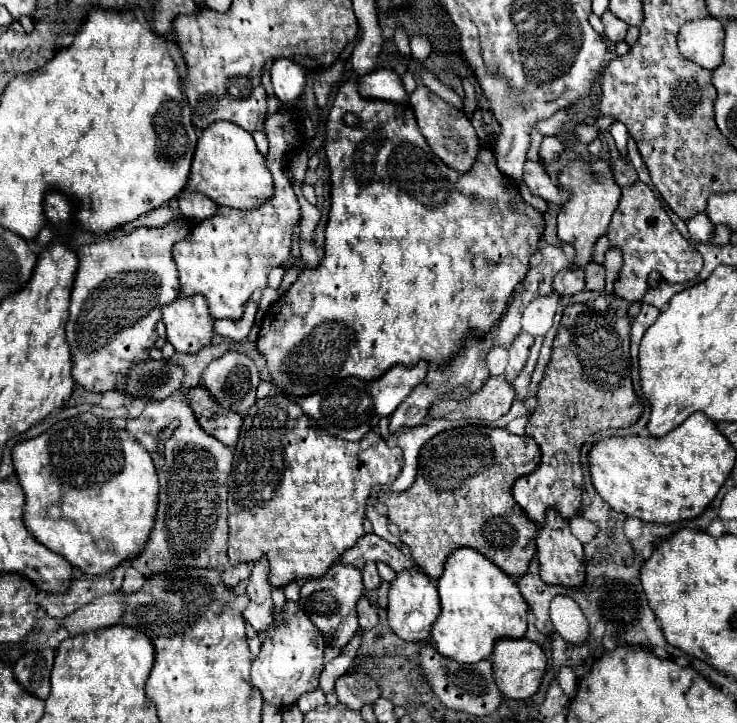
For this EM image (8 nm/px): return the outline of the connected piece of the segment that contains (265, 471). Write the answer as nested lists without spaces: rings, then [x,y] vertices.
[[[272,395],[272,397],[266,397],[266,399],[260,399],[254,403],[254,409],[250,409],[244,417],[244,427],[240,431],[240,441],[234,449],[234,465],[232,465],[232,473],[228,477],[228,487],[230,487],[230,493],[228,493],[228,525],[230,525],[230,545],[228,545],[228,557],[230,557],[230,563],[232,565],[240,565],[240,563],[254,563],[254,561],[260,561],[262,557],[268,559],[270,563],[270,583],[274,587],[286,587],[290,581],[308,581],[308,579],[318,579],[322,577],[338,559],[340,555],[350,549],[352,545],[356,545],[356,541],[364,535],[364,527],[362,527],[362,521],[366,517],[366,503],[368,503],[368,497],[370,497],[370,491],[374,485],[390,485],[396,481],[400,469],[402,469],[402,451],[400,447],[388,447],[386,441],[370,431],[366,433],[358,443],[350,443],[350,441],[344,441],[340,437],[334,437],[330,433],[326,433],[324,429],[318,427],[316,421],[308,419],[304,415],[304,411],[292,403],[288,397],[284,395]]]

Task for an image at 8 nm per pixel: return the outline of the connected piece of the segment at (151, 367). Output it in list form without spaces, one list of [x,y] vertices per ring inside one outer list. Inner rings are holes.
[[[146,361],[144,365],[136,365],[128,377],[128,389],[126,393],[140,397],[144,401],[148,399],[164,399],[172,391],[180,389],[184,371],[170,361]]]

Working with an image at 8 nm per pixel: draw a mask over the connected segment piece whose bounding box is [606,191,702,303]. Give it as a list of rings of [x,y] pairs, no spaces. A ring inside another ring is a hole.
[[[636,191],[636,195],[622,195],[606,234],[609,247],[618,247],[624,259],[618,281],[614,283],[614,295],[628,303],[642,301],[646,293],[646,277],[650,271],[660,271],[660,275],[668,279],[668,283],[692,281],[702,271],[702,257],[696,255],[690,241],[686,241],[678,233],[668,213],[660,205],[658,197],[650,191]],[[624,197],[630,197],[630,201],[626,201]]]

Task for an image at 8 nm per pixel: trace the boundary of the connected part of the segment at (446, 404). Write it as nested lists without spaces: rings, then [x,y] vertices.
[[[490,375],[484,385],[464,401],[464,405],[456,405],[456,401],[440,401],[436,409],[432,409],[432,419],[480,419],[480,421],[496,421],[506,415],[516,399],[514,387],[506,381],[504,375]]]

